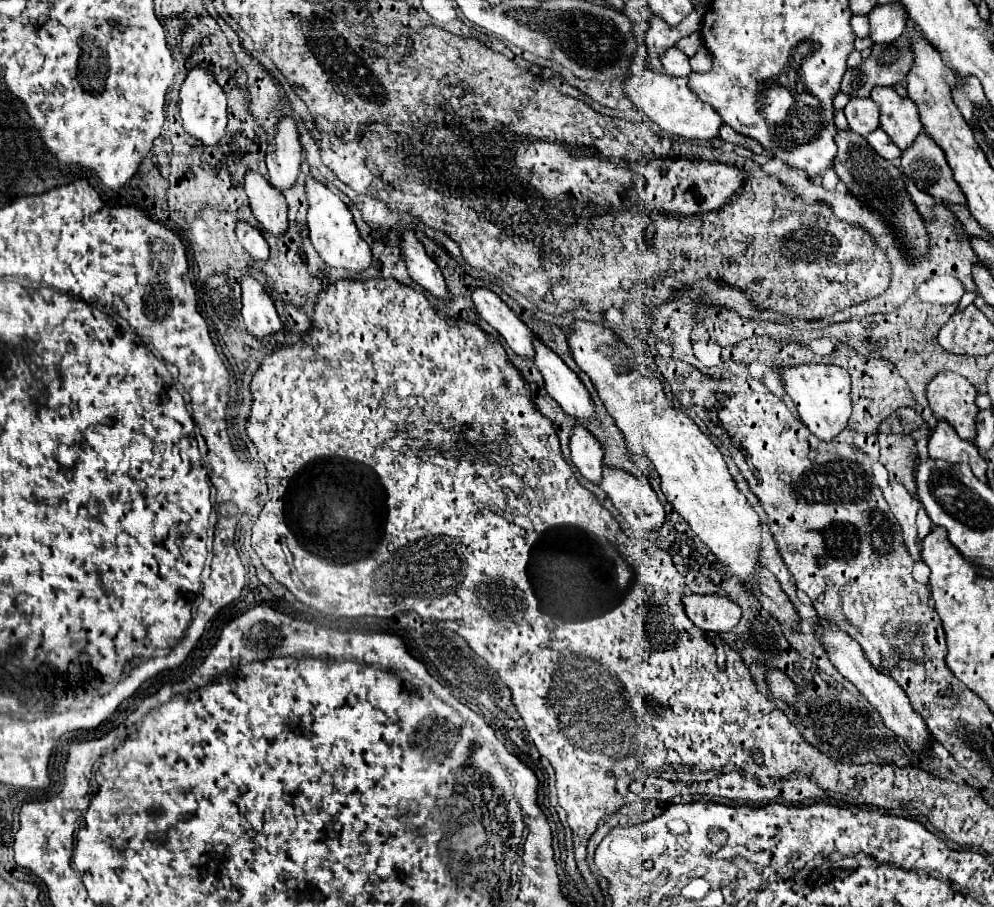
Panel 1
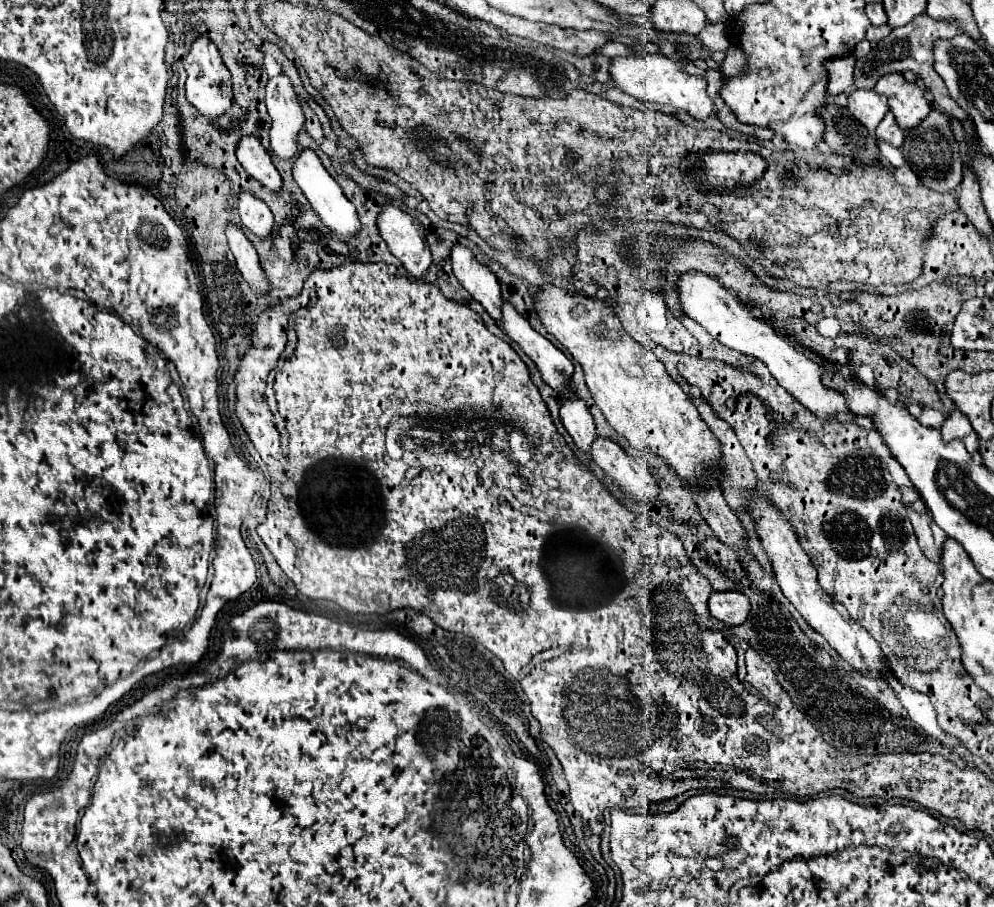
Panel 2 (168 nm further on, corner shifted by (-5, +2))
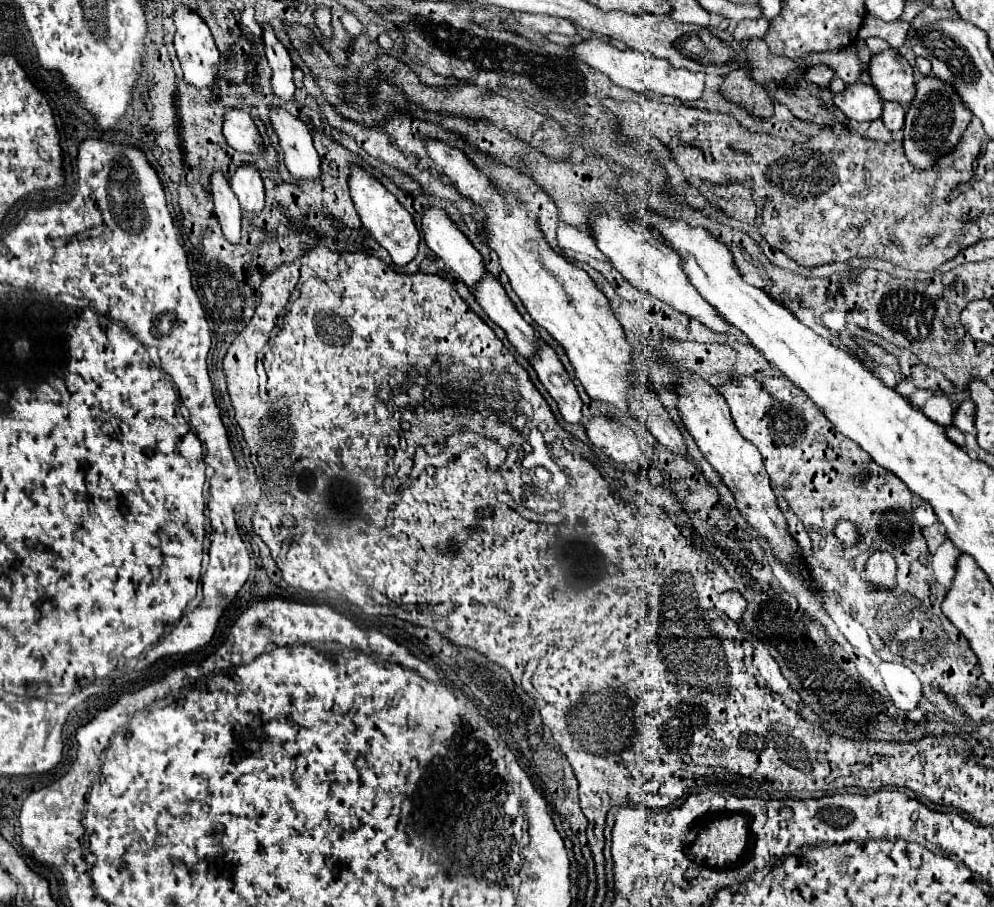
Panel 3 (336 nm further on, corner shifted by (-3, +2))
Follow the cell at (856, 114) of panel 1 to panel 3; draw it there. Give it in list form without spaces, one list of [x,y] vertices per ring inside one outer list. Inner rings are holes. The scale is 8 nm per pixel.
[[[869,84],[859,86],[847,86],[843,94],[837,94],[833,100],[843,114],[847,114],[849,120],[855,122],[873,122],[881,116],[883,102]]]

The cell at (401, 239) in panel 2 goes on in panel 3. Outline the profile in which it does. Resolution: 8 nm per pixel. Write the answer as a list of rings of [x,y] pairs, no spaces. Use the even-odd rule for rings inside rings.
[[[351,166],[349,190],[351,190],[351,198],[355,202],[355,208],[359,212],[359,218],[363,222],[363,226],[369,230],[369,234],[391,254],[395,266],[399,266],[399,268],[407,266],[417,256],[417,252],[419,252],[417,248],[419,248],[419,240],[421,240],[411,214],[397,202],[397,198],[381,182],[377,182],[373,176],[369,176],[359,166]]]

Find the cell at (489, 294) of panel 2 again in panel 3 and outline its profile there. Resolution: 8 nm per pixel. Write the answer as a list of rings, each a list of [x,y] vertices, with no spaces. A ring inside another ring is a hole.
[[[439,208],[425,210],[421,230],[427,246],[467,284],[467,288],[475,290],[487,270],[483,266],[483,256],[465,234]]]

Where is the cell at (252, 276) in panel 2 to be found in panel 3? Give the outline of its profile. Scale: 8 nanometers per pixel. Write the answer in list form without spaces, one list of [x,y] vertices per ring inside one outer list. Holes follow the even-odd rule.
[[[219,172],[211,176],[211,190],[213,190],[213,202],[215,202],[215,216],[221,224],[225,240],[231,244],[239,244],[241,242],[241,208],[237,202],[237,196],[233,194],[231,186]]]

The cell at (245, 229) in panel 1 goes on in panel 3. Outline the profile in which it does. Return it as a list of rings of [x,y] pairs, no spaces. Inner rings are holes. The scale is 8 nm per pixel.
[[[241,166],[231,178],[231,186],[235,196],[239,198],[243,212],[261,214],[265,210],[263,182],[259,172],[253,166]]]

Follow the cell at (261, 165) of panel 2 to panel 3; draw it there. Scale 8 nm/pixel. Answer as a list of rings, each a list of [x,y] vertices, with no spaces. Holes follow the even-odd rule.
[[[243,110],[225,112],[223,134],[227,138],[227,144],[237,152],[245,152],[245,154],[253,154],[253,156],[265,154],[263,138],[261,138],[255,122]]]

